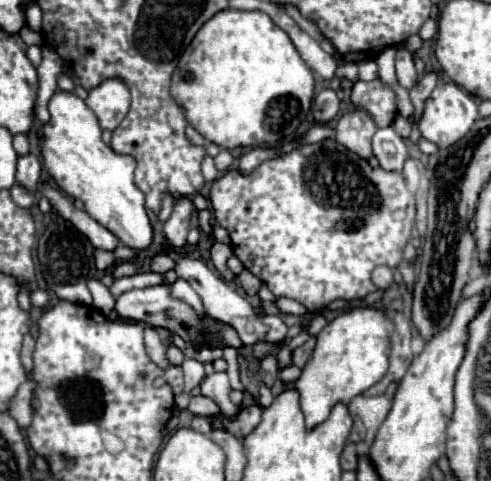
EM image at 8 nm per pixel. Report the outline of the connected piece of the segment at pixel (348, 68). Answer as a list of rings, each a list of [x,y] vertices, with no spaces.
[[[344,63],[344,65],[338,67],[336,75],[338,75],[338,77],[346,77],[346,79],[350,79],[352,83],[356,83],[356,81],[358,81],[358,67],[356,67],[356,63]]]

